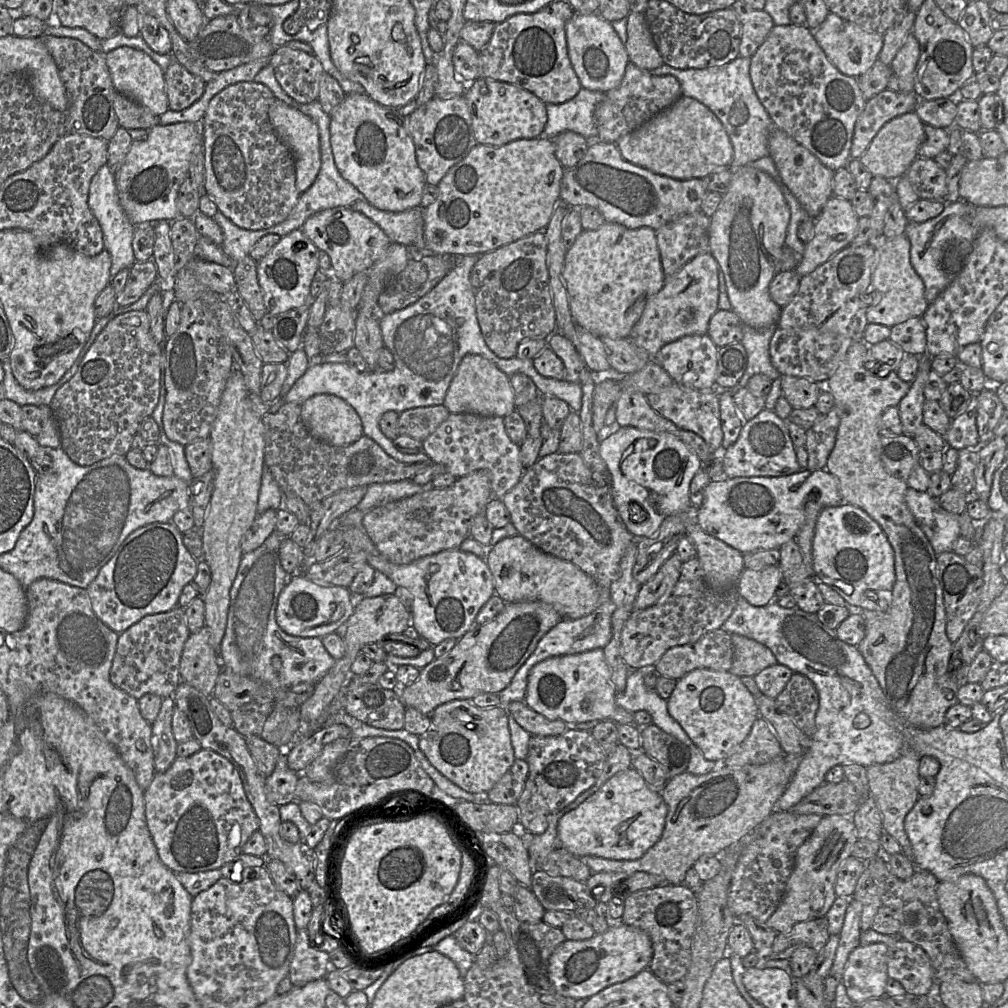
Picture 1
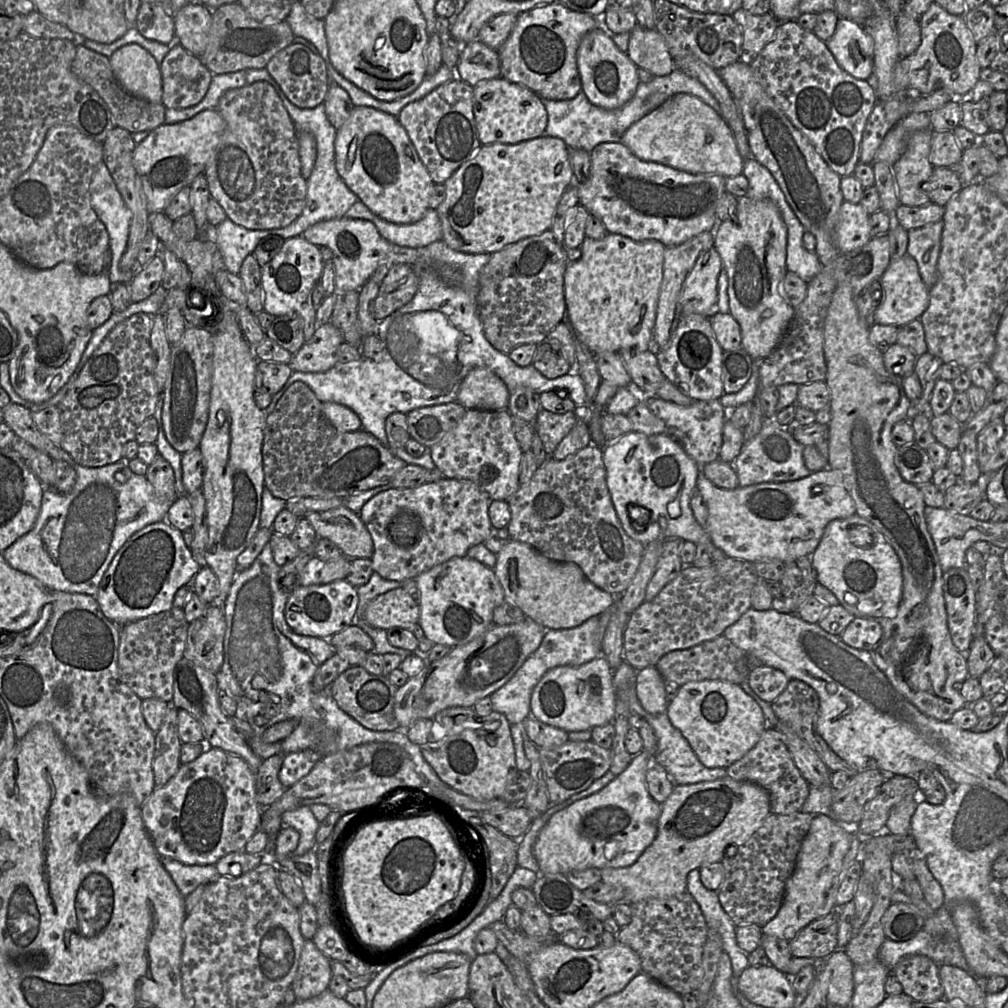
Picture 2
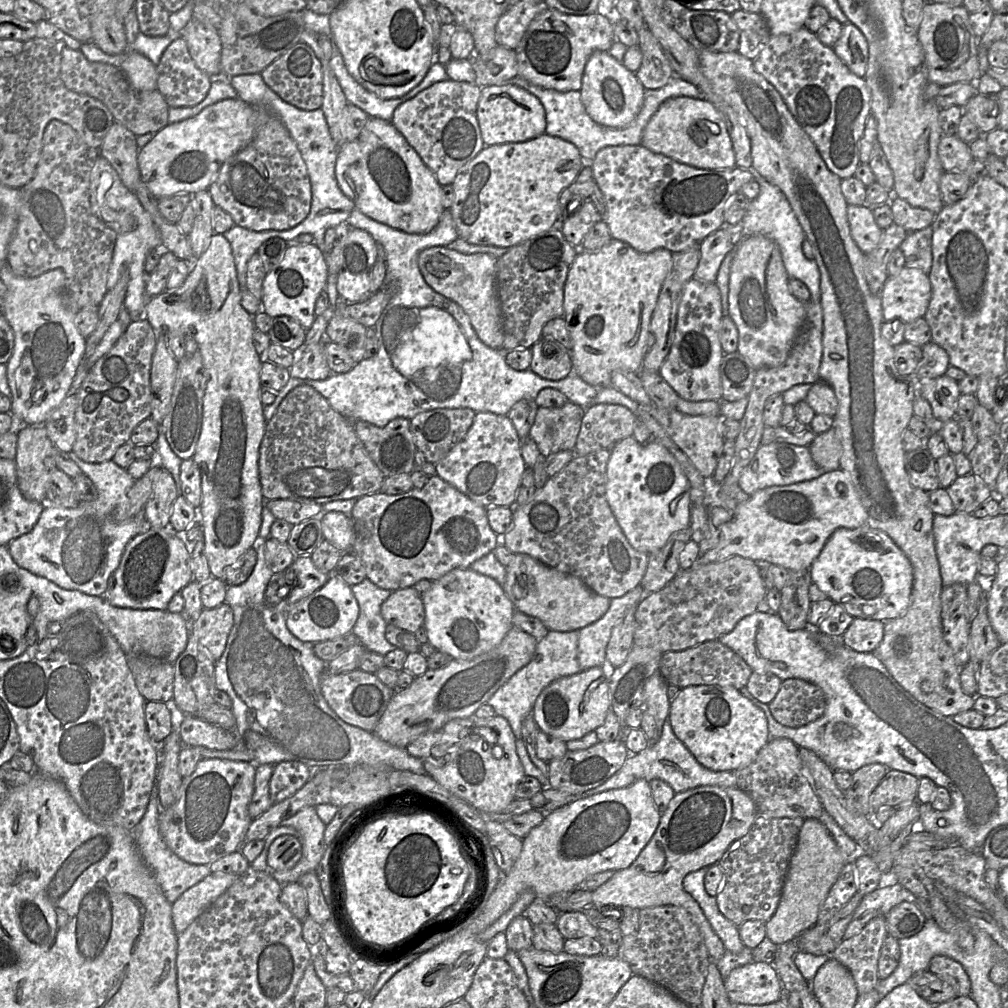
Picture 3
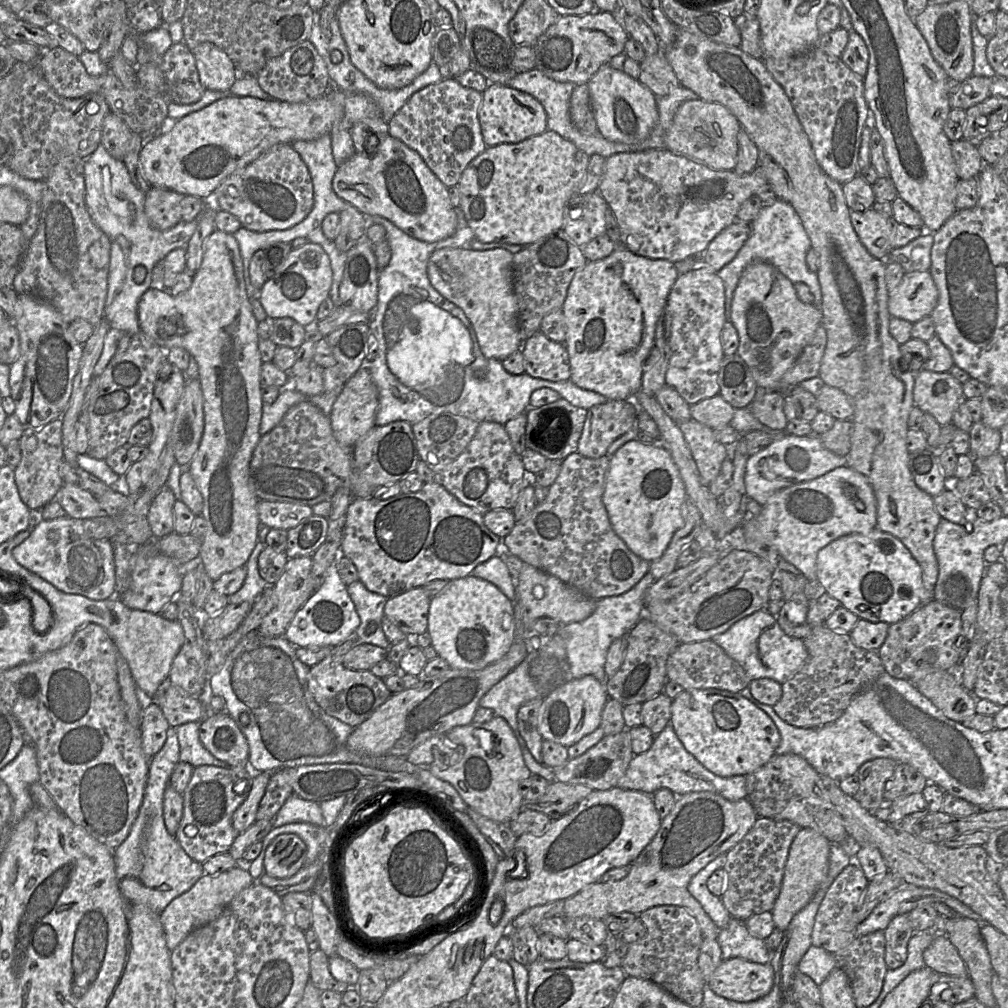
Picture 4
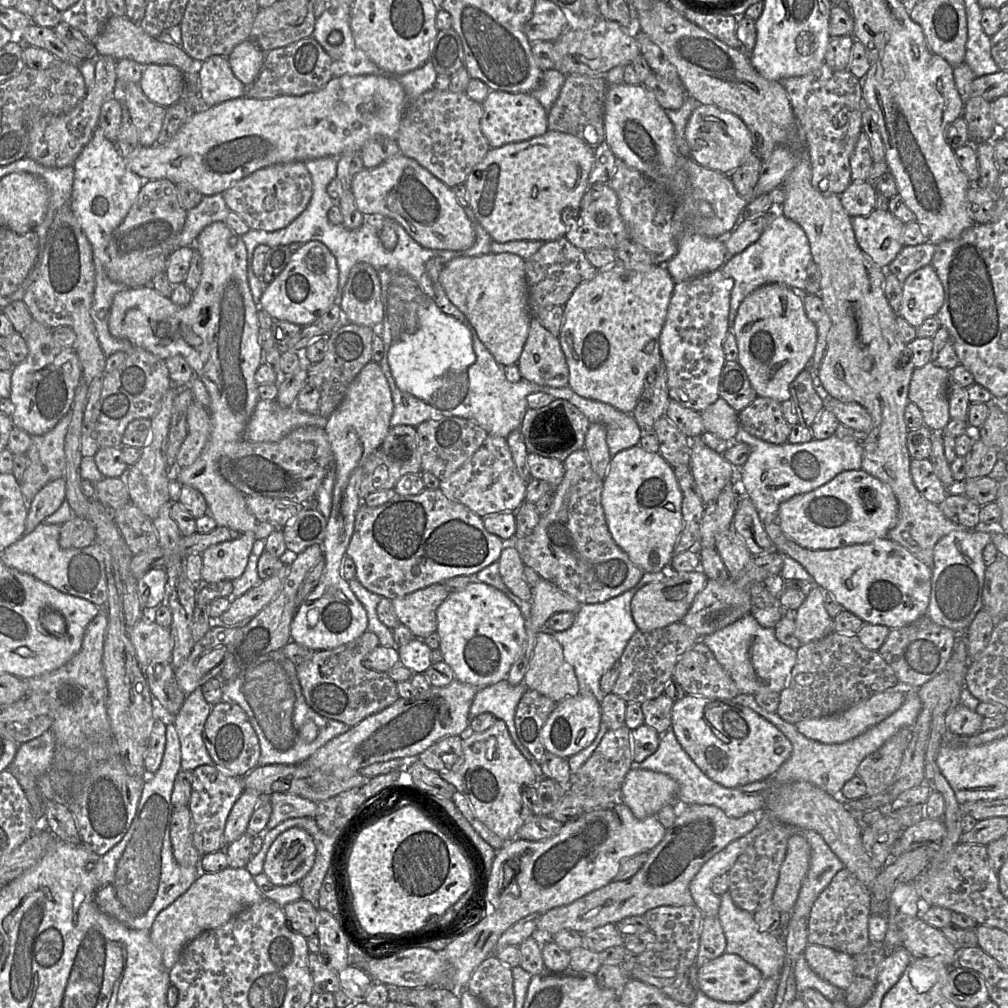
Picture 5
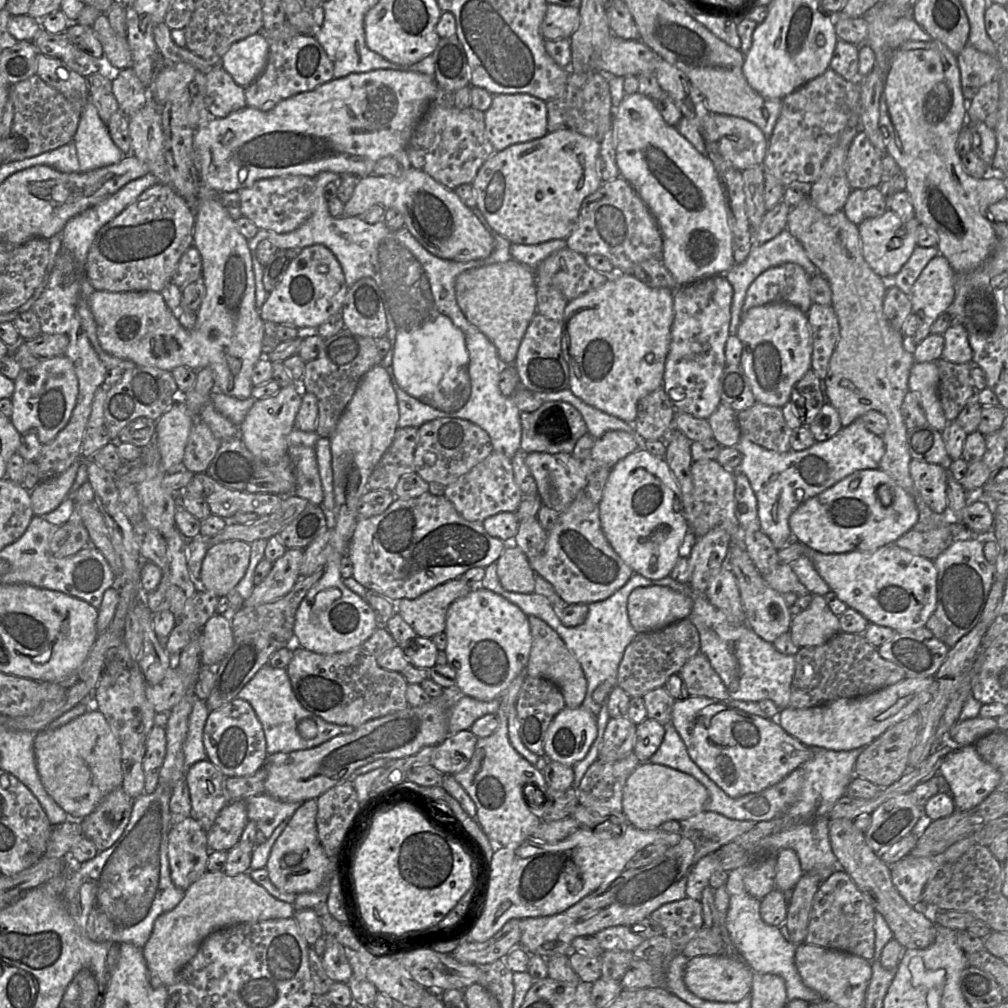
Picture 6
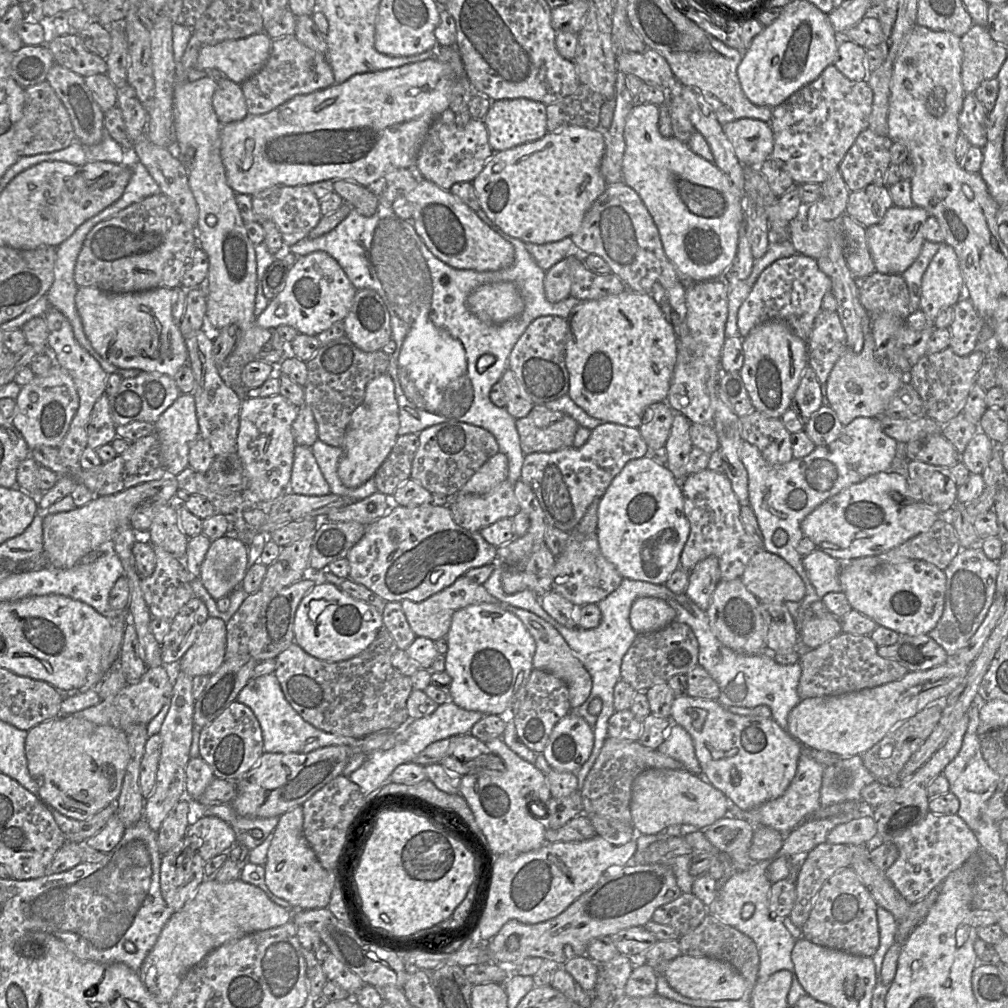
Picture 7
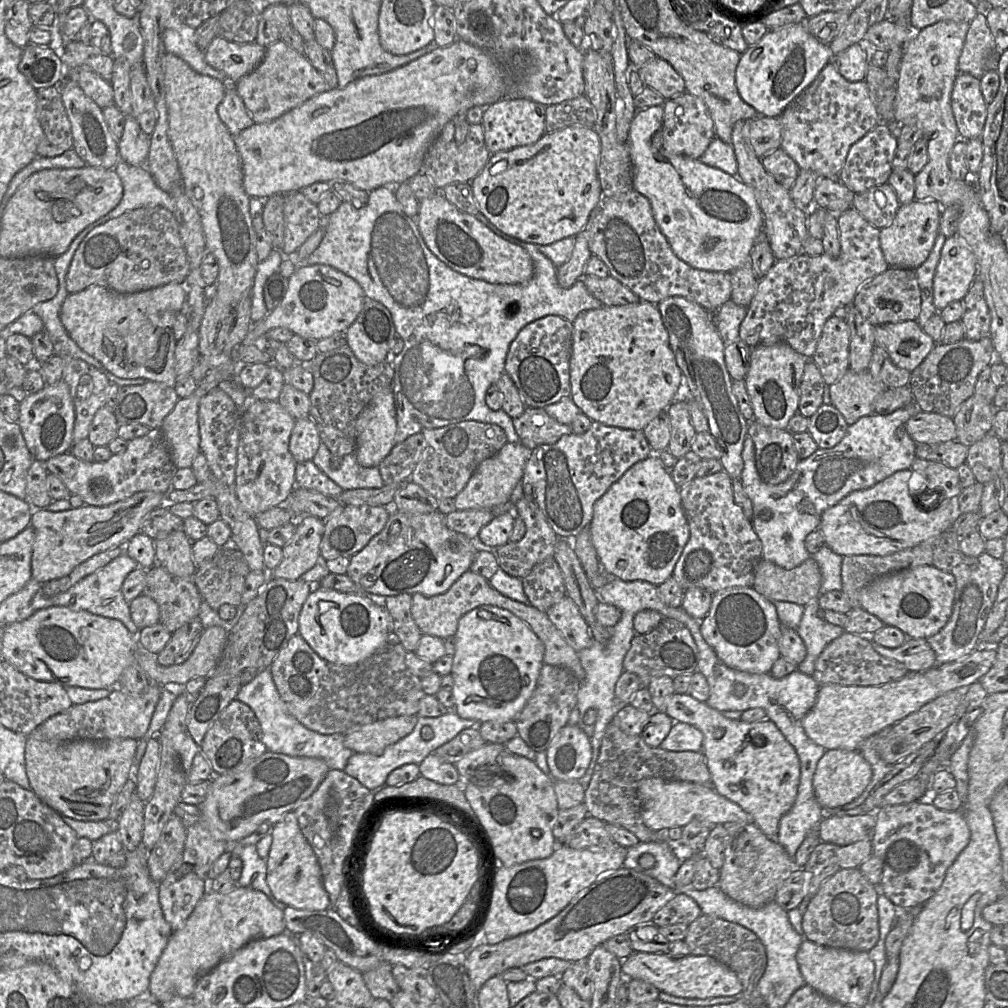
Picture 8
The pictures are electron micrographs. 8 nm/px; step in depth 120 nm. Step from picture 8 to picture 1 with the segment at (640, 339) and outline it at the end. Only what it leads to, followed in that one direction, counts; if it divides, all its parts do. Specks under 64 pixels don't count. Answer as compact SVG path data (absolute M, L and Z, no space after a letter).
M605 222L596 230L583 230L566 251L563 281L573 319L598 337L629 338L647 301L663 288L665 280L656 233L650 227L630 229L618 223Z

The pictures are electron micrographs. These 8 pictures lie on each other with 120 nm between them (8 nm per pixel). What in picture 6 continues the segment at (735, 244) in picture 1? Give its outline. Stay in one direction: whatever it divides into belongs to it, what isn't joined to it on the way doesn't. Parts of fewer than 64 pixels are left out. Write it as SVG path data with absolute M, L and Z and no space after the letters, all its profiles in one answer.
M786 302L756 306L742 314L736 335L742 343L740 367L749 380L756 401L782 408L790 401L793 386L811 369L812 336L807 314Z

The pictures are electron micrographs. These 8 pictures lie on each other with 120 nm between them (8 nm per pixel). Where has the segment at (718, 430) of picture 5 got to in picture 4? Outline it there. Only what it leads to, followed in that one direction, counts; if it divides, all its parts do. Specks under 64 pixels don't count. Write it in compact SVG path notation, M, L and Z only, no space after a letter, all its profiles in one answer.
M719 394L690 405L691 418L711 429L730 425L735 409Z

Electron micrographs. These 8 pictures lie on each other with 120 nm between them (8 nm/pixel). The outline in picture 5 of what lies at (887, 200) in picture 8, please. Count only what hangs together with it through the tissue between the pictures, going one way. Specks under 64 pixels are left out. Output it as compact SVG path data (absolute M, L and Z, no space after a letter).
M852 181L839 196L850 217L867 216L876 209L877 190L868 181Z

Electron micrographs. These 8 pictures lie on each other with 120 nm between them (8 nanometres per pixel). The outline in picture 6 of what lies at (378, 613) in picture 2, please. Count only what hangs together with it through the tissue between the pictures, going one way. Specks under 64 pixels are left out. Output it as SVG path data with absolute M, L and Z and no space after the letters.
M461 579L441 584L415 599L393 602L396 612L420 637L432 638L445 632L446 614L450 605L464 596L470 588Z

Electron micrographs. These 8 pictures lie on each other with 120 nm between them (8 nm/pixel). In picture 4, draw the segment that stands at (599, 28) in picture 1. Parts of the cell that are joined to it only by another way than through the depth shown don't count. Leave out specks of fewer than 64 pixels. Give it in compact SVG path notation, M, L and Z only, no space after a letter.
M602 65L587 82L599 133L607 140L635 144L645 140L658 120L656 96L622 70Z

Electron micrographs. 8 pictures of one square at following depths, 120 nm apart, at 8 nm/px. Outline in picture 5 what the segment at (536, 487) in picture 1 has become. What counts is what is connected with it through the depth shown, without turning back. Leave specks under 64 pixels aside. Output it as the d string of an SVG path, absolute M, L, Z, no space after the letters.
M586 450L571 453L564 461L565 474L553 493L550 510L540 517L532 534L516 539L515 548L525 564L580 604L602 603L633 588L644 572L636 566L628 555L614 541L605 519L601 503L604 479L592 469Z

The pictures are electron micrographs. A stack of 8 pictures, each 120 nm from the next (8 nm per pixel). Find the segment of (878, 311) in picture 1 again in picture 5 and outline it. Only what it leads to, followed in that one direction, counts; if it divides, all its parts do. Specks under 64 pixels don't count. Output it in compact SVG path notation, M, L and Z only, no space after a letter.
M931 264L909 275L902 288L898 315L914 328L918 328L927 318L935 316L943 305L944 288Z

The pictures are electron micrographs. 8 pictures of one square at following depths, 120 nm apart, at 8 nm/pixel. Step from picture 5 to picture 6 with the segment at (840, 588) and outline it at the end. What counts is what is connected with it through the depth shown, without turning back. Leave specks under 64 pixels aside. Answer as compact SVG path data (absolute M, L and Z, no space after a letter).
M895 543L871 552L852 551L840 554L824 554L803 546L803 555L810 559L815 570L838 599L862 614L872 624L889 627L896 633L911 631L924 627L936 609L937 569L934 560L914 555Z

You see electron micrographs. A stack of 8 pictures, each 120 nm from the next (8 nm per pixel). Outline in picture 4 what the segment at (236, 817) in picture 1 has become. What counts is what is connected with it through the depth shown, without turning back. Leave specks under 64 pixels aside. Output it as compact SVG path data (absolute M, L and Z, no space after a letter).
M249 763L247 767L194 767L183 793L183 816L174 836L191 859L202 864L217 854L229 851L239 834L232 826L232 817L247 798L253 778L254 772L249 768Z

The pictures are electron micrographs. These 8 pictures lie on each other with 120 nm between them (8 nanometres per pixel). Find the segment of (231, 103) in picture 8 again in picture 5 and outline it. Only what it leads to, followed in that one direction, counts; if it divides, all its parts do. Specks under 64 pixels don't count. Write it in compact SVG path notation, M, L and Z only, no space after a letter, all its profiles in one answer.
M212 56L203 61L199 72L199 98L212 107L246 95L247 87L234 75L228 57Z

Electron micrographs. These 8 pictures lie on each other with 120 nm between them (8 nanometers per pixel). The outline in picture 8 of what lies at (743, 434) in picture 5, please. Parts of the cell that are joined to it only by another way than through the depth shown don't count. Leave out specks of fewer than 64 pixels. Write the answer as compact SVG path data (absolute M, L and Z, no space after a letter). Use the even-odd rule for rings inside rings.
M915 403L891 414L870 414L848 426L843 439L833 448L818 448L806 459L799 460L793 474L783 483L764 483L755 465L755 446L747 435L742 458L744 468L741 481L752 502L753 528L762 543L763 559L783 569L791 570L811 555L805 547L805 538L819 528L822 514L850 493L871 488L894 473L911 469L916 459L916 443L906 431L906 422L920 410ZM769 508L772 518L762 521L759 512Z

